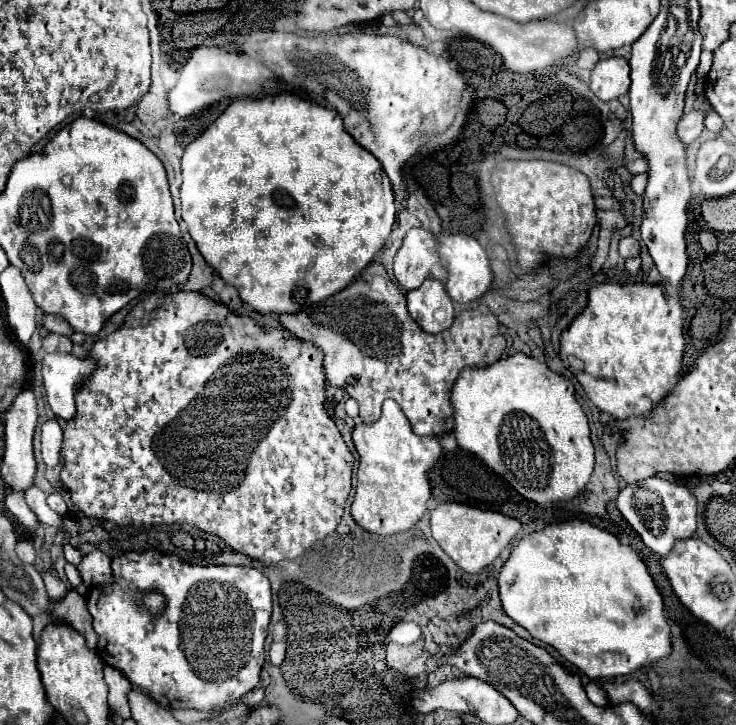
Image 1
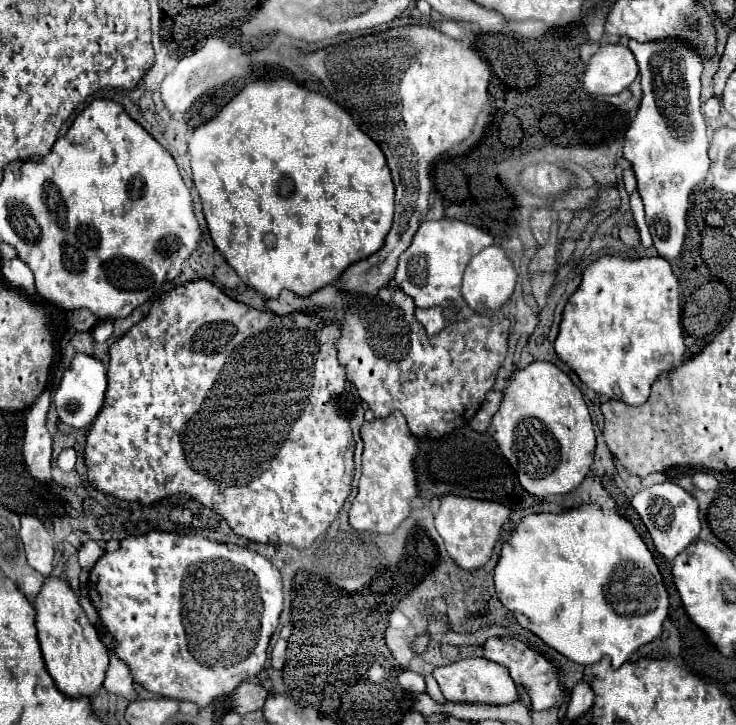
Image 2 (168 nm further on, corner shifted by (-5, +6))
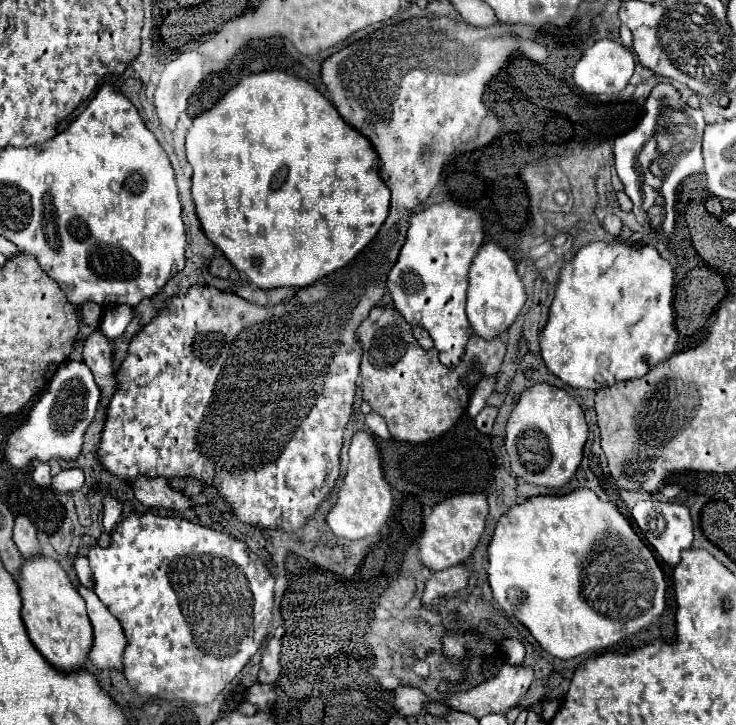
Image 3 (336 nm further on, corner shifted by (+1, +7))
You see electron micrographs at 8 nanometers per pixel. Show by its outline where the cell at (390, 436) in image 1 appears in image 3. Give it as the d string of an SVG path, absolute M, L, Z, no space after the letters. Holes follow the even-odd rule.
M370 431L354 433L348 457L350 457L348 473L338 491L336 505L326 515L326 523L336 535L348 537L348 539L362 539L362 537L378 535L380 529L384 527L384 523L390 519L394 497L392 497L392 489L390 489L388 481L384 479L380 445L378 445L376 435Z

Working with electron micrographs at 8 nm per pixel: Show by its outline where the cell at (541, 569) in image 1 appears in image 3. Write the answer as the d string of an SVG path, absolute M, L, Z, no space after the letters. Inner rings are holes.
M576 489L568 495L562 497L552 497L552 495L544 495L544 497L532 497L522 505L512 507L510 511L506 511L496 525L496 531L492 535L492 541L488 545L488 581L494 593L494 599L498 601L498 605L514 615L530 633L532 637L552 655L558 659L574 659L578 655L584 655L586 651L598 651L598 649L610 649L614 645L618 645L622 639L626 639L628 635L634 635L638 631L642 631L644 627L648 627L652 623L652 619L656 619L658 615L664 613L664 591L666 591L666 583L664 583L664 575L660 565L656 563L652 551L640 541L640 537L634 533L634 529L630 527L630 523L624 519L624 515L606 501L600 501L598 495L590 489Z

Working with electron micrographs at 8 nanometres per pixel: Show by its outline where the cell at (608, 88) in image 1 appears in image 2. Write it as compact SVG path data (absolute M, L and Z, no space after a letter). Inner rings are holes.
M622 44L600 46L584 72L584 86L592 96L620 94L638 76L638 64L630 48Z

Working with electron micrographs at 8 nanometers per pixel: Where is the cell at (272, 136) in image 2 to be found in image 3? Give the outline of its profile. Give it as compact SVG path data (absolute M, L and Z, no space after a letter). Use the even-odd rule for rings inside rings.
M262 71L242 77L240 83L234 89L230 89L210 111L194 119L194 131L188 131L186 135L186 153L188 153L188 163L194 169L192 197L206 237L214 243L216 249L222 251L222 255L240 273L248 277L250 283L254 283L260 289L272 289L272 287L302 289L334 273L336 269L348 265L376 237L380 225L388 217L390 189L378 173L378 155L374 153L372 145L366 141L366 137L362 137L352 125L348 125L338 115L336 107L320 91L316 91L304 79L298 79L296 75L290 75L286 71Z

